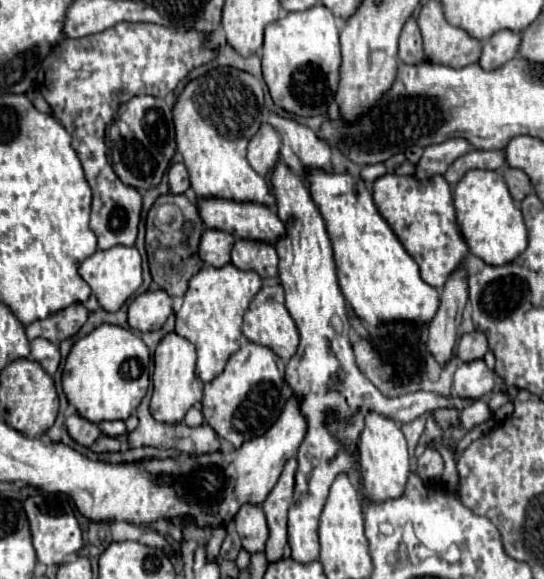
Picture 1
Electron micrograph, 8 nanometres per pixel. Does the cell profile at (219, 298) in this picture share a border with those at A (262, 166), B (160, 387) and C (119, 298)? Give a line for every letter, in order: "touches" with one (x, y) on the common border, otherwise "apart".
A: apart
B: touches (195, 353)
C: apart

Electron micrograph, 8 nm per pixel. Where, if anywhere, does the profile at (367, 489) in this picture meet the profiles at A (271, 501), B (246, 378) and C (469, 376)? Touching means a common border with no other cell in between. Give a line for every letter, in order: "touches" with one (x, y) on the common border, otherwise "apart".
A: apart
B: apart
C: apart

